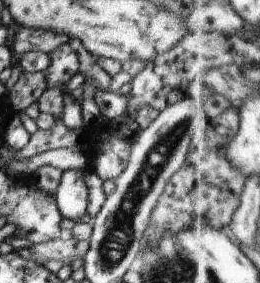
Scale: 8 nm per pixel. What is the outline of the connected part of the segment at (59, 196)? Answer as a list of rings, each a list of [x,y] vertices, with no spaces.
[[[65,170],[54,196],[62,218],[76,223],[89,219],[89,188],[85,182],[85,171]]]

